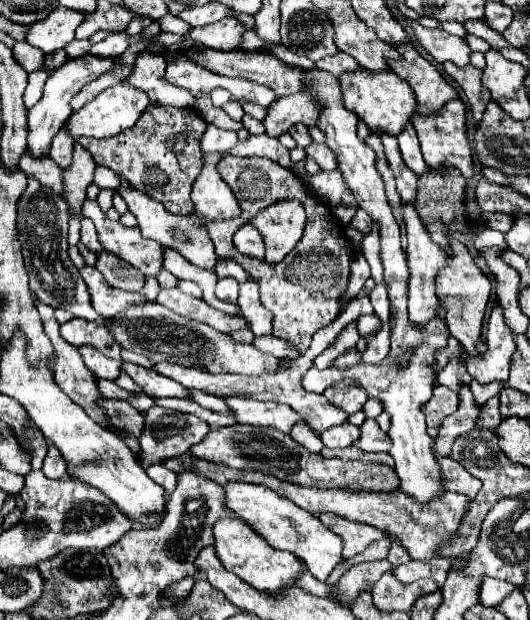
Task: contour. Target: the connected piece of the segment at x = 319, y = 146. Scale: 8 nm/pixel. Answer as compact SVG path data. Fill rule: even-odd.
M310 143L310 145L306 147L306 155L312 157L312 159L320 165L320 169L332 171L332 169L338 167L338 163L336 163L336 155L334 155L324 143Z

